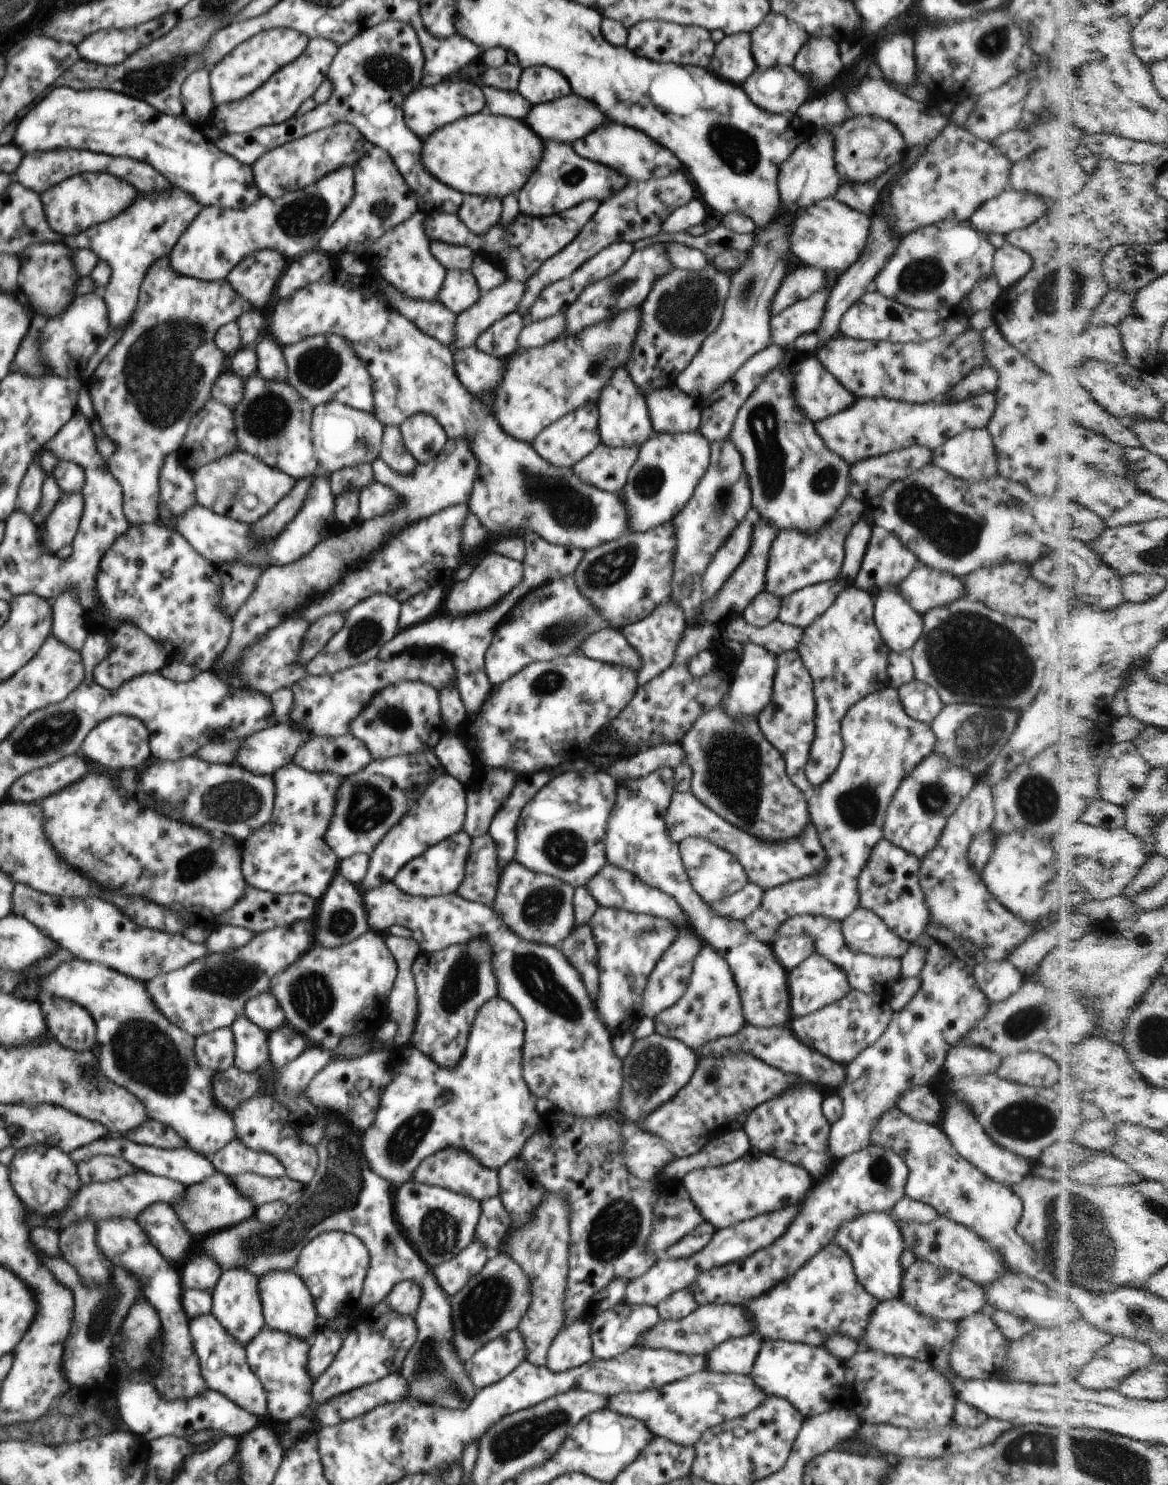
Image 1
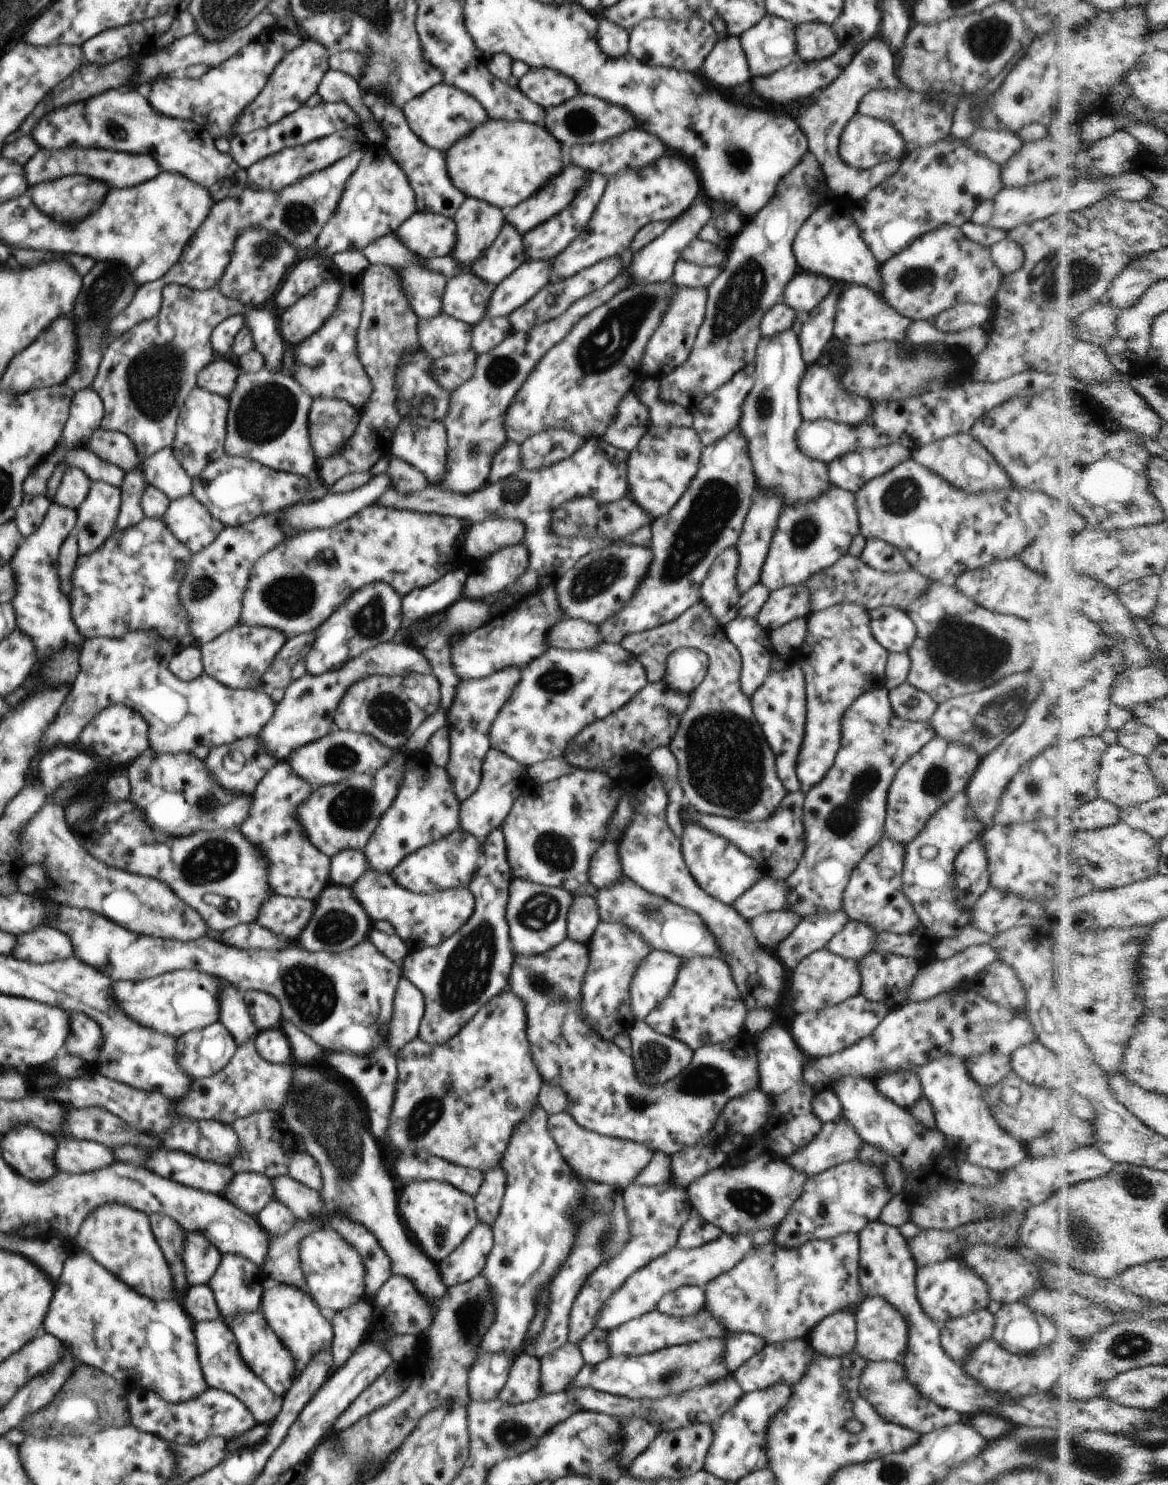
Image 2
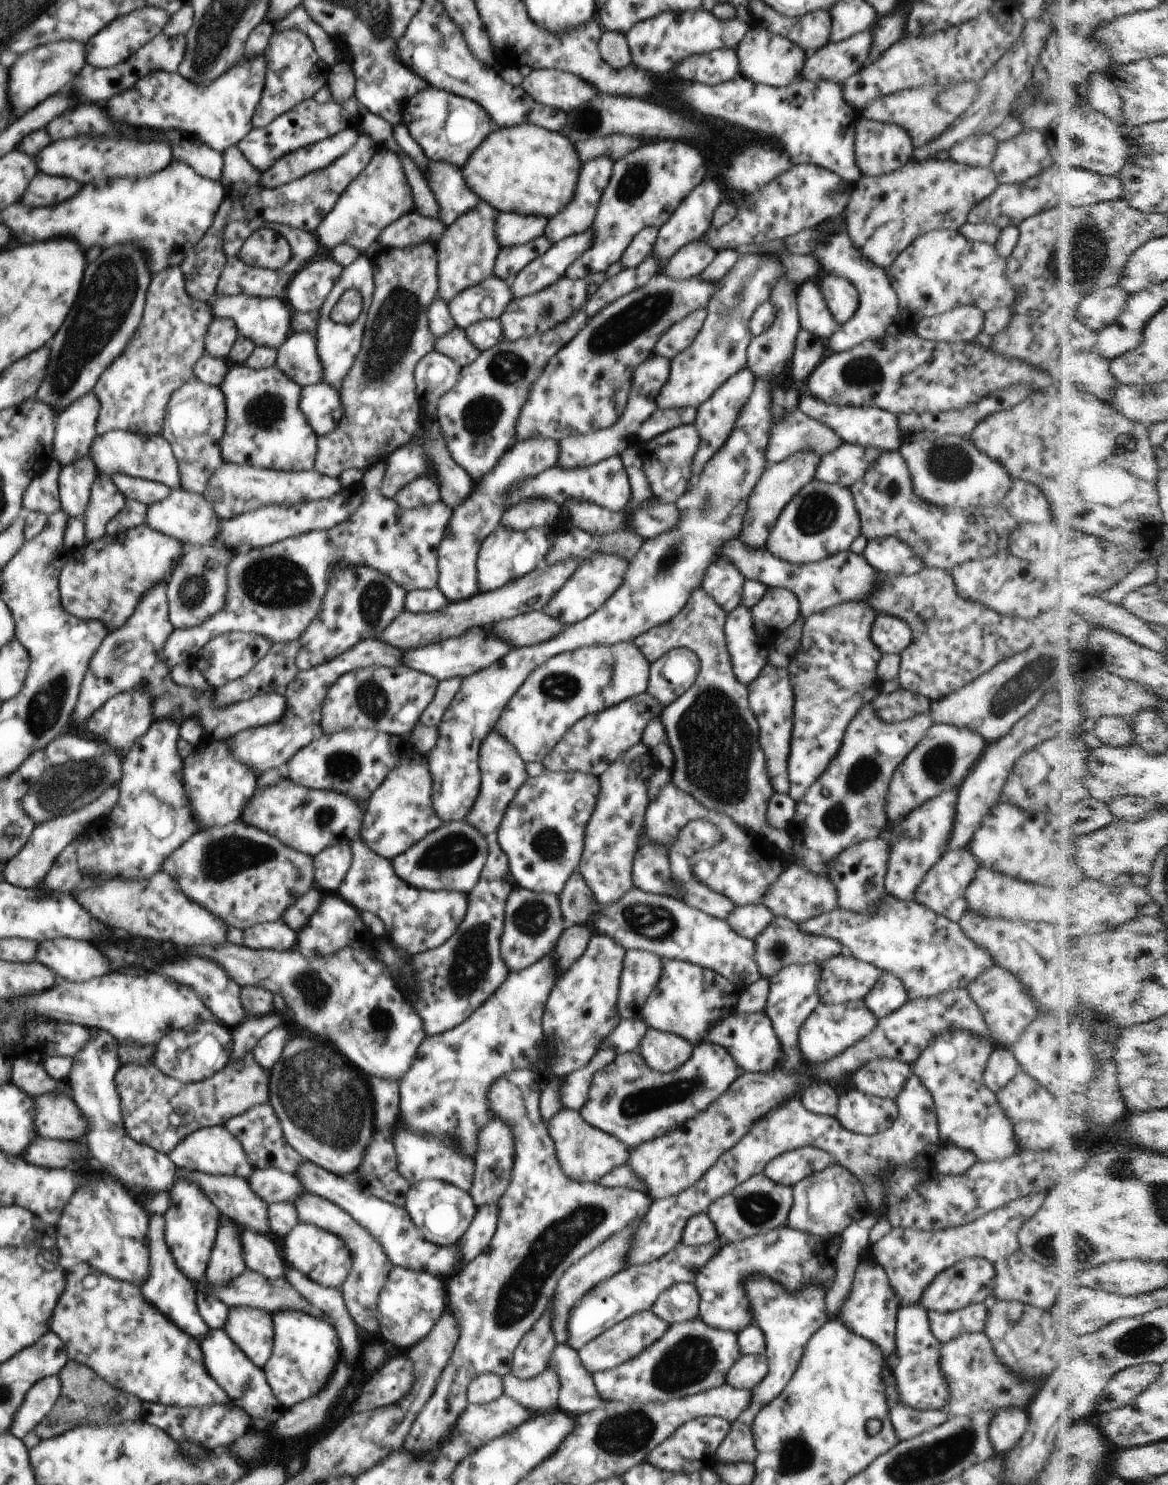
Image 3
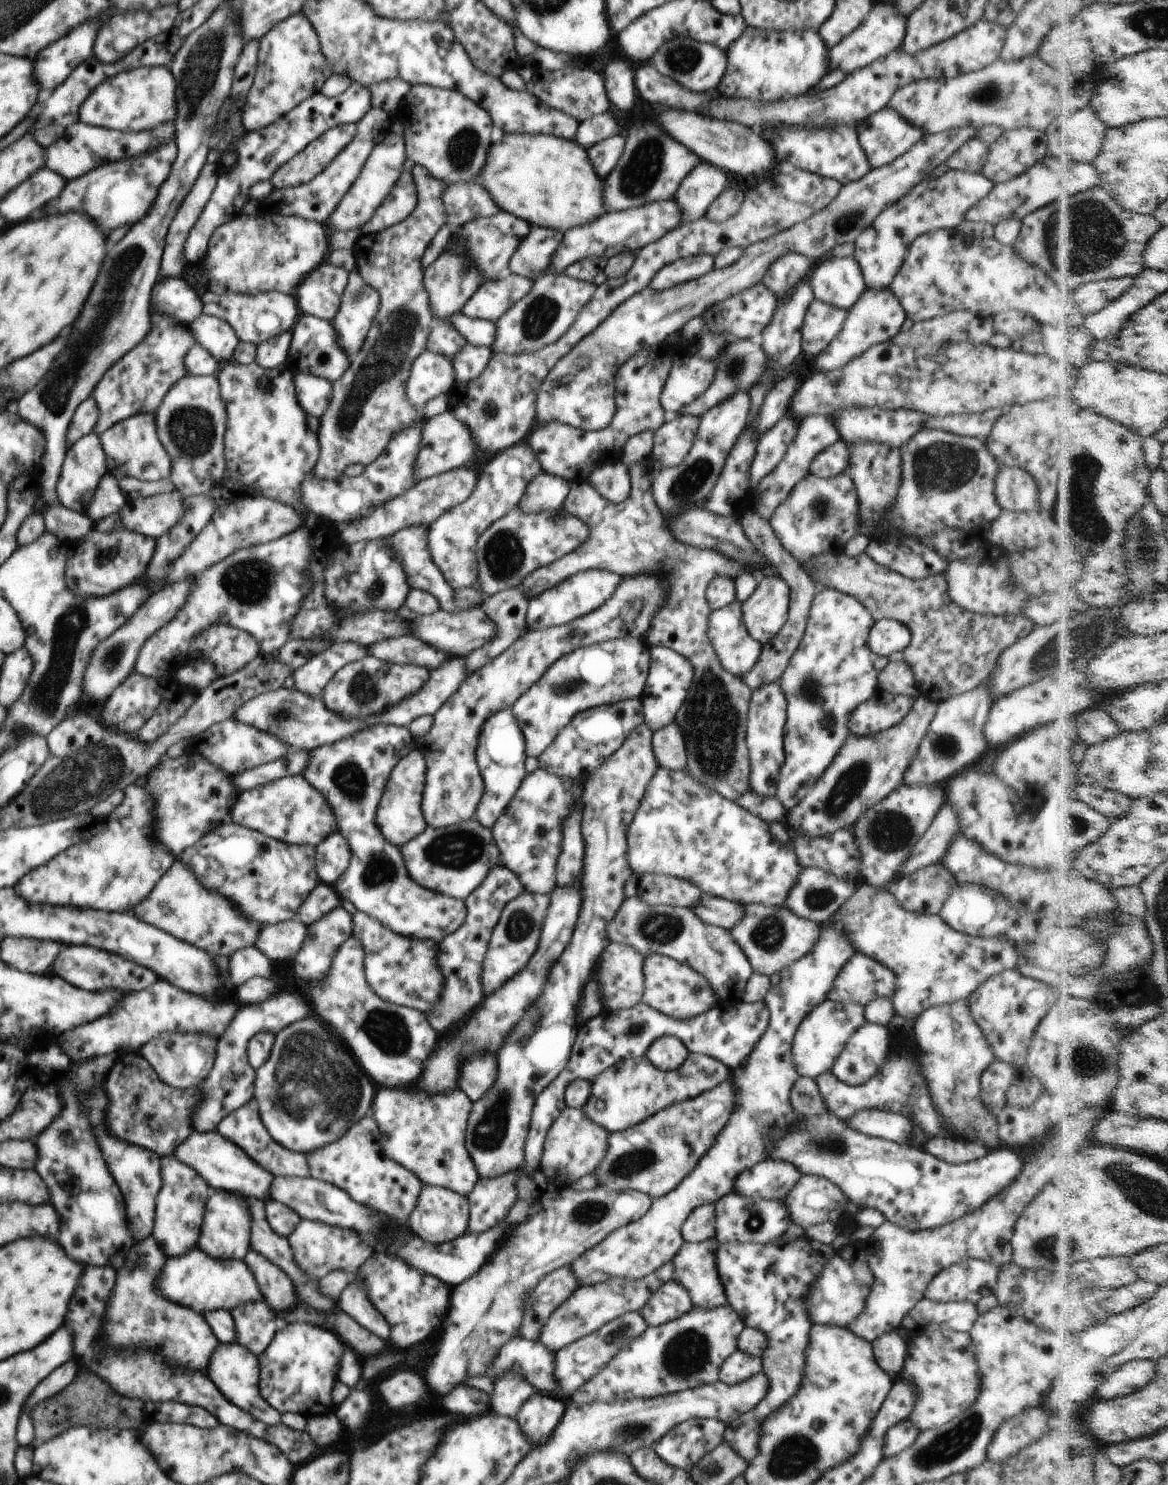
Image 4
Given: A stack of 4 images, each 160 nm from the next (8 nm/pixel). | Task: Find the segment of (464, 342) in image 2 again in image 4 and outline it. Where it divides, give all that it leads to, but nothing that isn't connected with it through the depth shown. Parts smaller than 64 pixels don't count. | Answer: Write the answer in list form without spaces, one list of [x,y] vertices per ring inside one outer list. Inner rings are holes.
[[[466,343],[452,360],[456,382],[474,380],[485,369],[491,356],[491,347],[477,347]]]

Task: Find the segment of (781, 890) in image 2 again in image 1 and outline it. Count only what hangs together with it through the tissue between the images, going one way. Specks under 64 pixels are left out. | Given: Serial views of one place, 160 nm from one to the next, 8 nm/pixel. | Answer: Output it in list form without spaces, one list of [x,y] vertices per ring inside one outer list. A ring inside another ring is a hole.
[[[748,882],[742,890],[724,897],[722,900],[713,902],[710,906],[715,915],[742,921],[743,918],[746,918],[757,909],[763,892],[759,886]]]

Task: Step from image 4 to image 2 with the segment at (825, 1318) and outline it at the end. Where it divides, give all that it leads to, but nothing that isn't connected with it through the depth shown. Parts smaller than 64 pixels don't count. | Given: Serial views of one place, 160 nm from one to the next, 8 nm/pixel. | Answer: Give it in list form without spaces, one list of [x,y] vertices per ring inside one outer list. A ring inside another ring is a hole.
[[[865,1296],[861,1306],[855,1309],[855,1352],[862,1354],[868,1361],[889,1361],[904,1363],[908,1348],[908,1326],[902,1314],[886,1300]]]

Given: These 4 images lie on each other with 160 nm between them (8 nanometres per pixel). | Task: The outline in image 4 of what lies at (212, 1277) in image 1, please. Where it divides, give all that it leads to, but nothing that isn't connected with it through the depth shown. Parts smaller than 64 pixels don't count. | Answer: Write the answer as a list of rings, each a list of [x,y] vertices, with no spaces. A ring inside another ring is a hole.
[[[173,1154],[161,1158],[162,1188],[158,1193],[152,1236],[168,1259],[181,1257],[198,1248],[202,1220],[212,1188],[189,1166],[181,1163]]]

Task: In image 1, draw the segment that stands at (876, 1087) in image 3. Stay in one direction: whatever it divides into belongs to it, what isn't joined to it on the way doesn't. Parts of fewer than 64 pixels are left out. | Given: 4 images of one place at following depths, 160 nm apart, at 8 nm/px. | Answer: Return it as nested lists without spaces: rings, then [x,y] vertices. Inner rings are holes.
[[[919,1086],[909,1090],[898,1099],[896,1107],[918,1122],[936,1126],[939,1126],[943,1116],[942,1102],[933,1086]]]

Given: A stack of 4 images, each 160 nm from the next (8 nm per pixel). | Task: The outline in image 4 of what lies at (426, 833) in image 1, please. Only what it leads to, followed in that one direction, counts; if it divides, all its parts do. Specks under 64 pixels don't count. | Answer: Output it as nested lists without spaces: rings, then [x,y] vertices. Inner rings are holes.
[[[414,748],[392,769],[384,787],[375,814],[375,823],[382,836],[394,846],[401,847],[410,842],[428,826],[421,809],[425,770],[425,756],[418,748]]]

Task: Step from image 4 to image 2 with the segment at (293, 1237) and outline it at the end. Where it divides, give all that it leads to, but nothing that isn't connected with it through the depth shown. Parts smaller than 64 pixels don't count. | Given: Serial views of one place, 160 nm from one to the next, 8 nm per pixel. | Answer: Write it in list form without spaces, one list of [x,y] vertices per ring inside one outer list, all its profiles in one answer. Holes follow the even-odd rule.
[[[332,1228],[314,1230],[298,1244],[301,1270],[306,1278],[309,1295],[320,1310],[333,1315],[357,1304],[364,1294],[366,1268],[360,1254]]]

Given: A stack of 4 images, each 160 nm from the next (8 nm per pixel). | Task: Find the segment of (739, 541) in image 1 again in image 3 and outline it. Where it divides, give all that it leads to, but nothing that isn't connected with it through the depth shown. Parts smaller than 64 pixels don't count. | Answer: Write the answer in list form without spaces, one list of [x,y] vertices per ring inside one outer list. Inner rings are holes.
[[[724,557],[709,564],[701,587],[725,610],[726,614],[741,605],[744,578],[741,570]]]

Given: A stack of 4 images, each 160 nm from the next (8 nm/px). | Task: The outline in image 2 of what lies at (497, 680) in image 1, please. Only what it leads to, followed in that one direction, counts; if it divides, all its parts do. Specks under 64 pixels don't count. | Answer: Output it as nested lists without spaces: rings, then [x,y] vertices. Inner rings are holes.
[[[538,589],[527,597],[520,608],[506,610],[504,616],[492,618],[480,630],[468,634],[452,650],[452,668],[461,681],[491,676],[507,667],[526,667],[530,662],[546,653],[548,630],[558,625],[565,617],[561,604],[553,589]]]

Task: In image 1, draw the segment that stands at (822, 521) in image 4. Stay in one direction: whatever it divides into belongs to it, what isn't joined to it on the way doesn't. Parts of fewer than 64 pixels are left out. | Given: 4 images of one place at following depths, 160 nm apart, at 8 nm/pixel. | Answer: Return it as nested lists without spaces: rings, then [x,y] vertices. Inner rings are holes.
[[[848,495],[833,520],[817,533],[809,535],[794,529],[779,531],[770,547],[765,572],[765,590],[779,599],[783,599],[804,587],[840,578],[845,557],[844,541],[852,526],[864,516],[865,508],[866,505],[863,502]]]

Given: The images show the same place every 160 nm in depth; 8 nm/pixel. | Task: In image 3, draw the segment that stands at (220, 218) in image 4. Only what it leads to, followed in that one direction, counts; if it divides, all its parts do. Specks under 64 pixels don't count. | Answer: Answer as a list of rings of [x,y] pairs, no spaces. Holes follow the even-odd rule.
[[[355,96],[350,101],[337,103],[330,101],[324,104],[316,99],[308,99],[297,104],[292,110],[275,118],[268,126],[253,128],[240,139],[237,146],[244,158],[260,172],[268,170],[279,158],[295,150],[320,142],[346,129],[359,128],[359,105]]]

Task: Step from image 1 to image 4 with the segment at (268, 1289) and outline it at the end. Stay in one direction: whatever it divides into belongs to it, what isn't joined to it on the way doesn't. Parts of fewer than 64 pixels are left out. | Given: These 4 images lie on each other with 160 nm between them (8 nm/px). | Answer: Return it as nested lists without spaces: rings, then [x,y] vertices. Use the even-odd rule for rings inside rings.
[[[302,1321],[281,1323],[272,1342],[262,1354],[257,1356],[259,1360],[259,1391],[262,1398],[280,1414],[296,1412],[296,1408],[305,1417],[335,1412],[336,1405],[332,1402],[332,1389],[338,1381],[339,1360],[346,1347],[347,1345],[340,1336],[326,1327]]]

